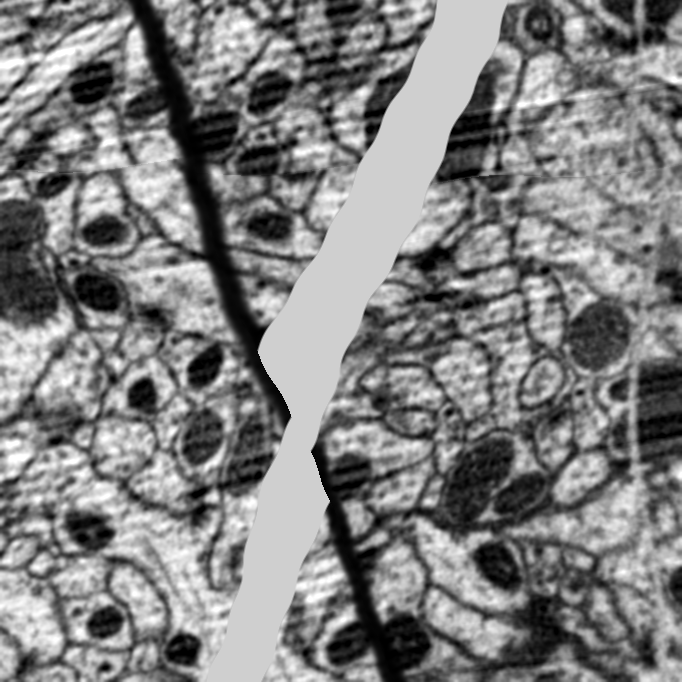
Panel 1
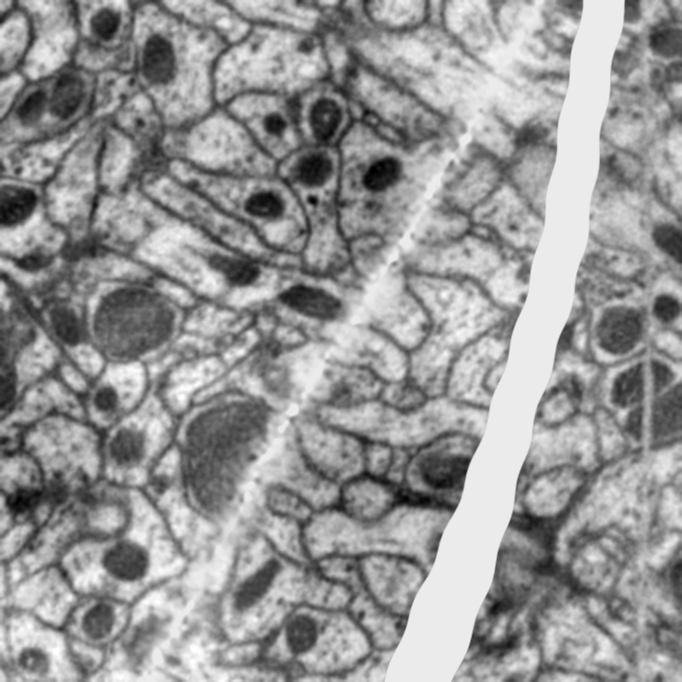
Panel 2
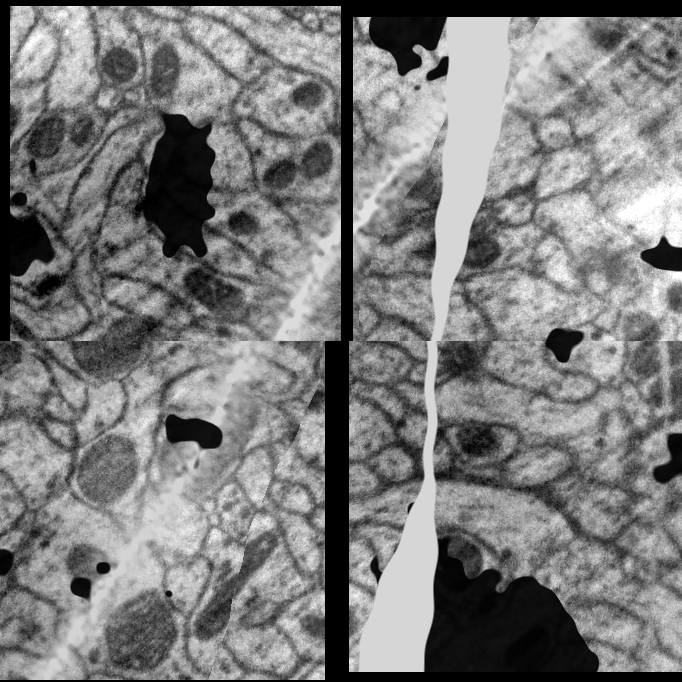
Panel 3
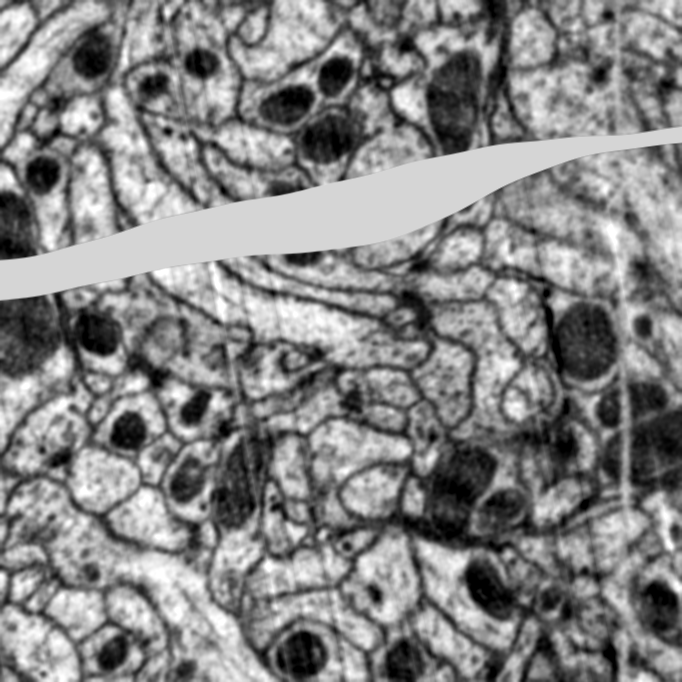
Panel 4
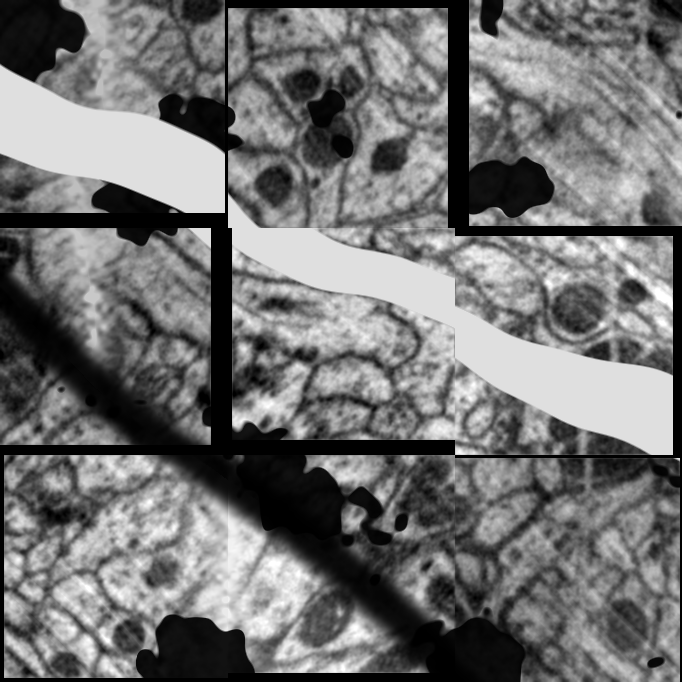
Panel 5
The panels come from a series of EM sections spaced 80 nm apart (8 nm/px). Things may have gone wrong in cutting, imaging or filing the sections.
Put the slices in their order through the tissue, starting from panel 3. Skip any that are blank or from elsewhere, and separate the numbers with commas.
3, 2, 5, 4, 1

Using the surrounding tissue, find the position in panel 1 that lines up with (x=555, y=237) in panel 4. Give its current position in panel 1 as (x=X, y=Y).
(x=588, y=240)

